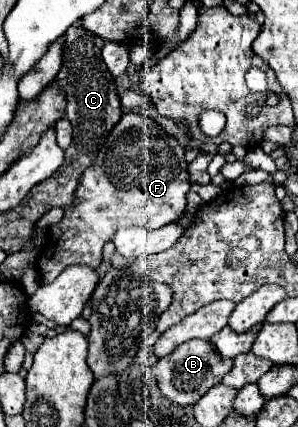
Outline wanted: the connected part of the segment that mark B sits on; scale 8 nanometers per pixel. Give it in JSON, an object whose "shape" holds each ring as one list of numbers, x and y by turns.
{"shape":[[189,340,177,346,169,356,159,358,153,366,153,376,163,396,179,406,189,406,195,404,209,388,219,384,221,378,231,370,231,366,233,362,229,358,219,358,209,340]]}

